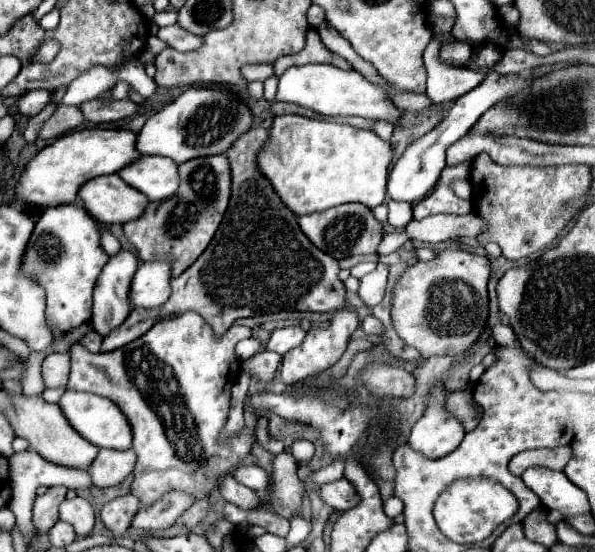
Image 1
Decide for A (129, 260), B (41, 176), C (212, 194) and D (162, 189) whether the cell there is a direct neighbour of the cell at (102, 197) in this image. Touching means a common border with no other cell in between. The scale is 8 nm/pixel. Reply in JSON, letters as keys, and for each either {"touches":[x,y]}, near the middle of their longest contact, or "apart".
{"A":"apart","B":{"touches":[93,178]},"C":{"touches":[139,216]},"D":{"touches":[134,187]}}

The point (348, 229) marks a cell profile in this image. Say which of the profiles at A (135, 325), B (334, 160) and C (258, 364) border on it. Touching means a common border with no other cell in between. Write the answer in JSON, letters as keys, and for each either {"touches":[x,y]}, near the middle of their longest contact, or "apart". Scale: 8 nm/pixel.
{"A":{"touches":[312,242]},"B":{"touches":[335,206]},"C":"apart"}

